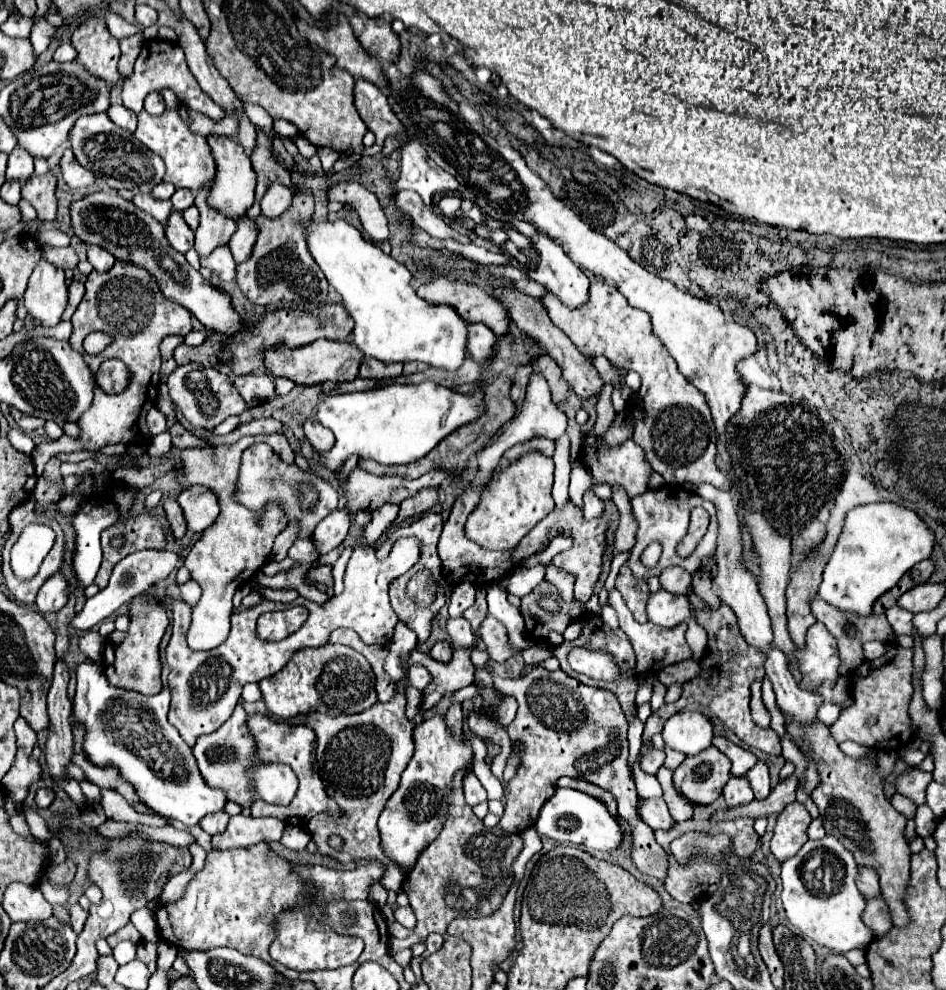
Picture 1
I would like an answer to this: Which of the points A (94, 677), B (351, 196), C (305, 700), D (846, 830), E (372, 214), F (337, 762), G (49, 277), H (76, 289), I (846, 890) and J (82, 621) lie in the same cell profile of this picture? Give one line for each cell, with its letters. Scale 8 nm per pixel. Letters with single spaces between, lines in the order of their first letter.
A
B E
C
D
F
G
H
I
J

